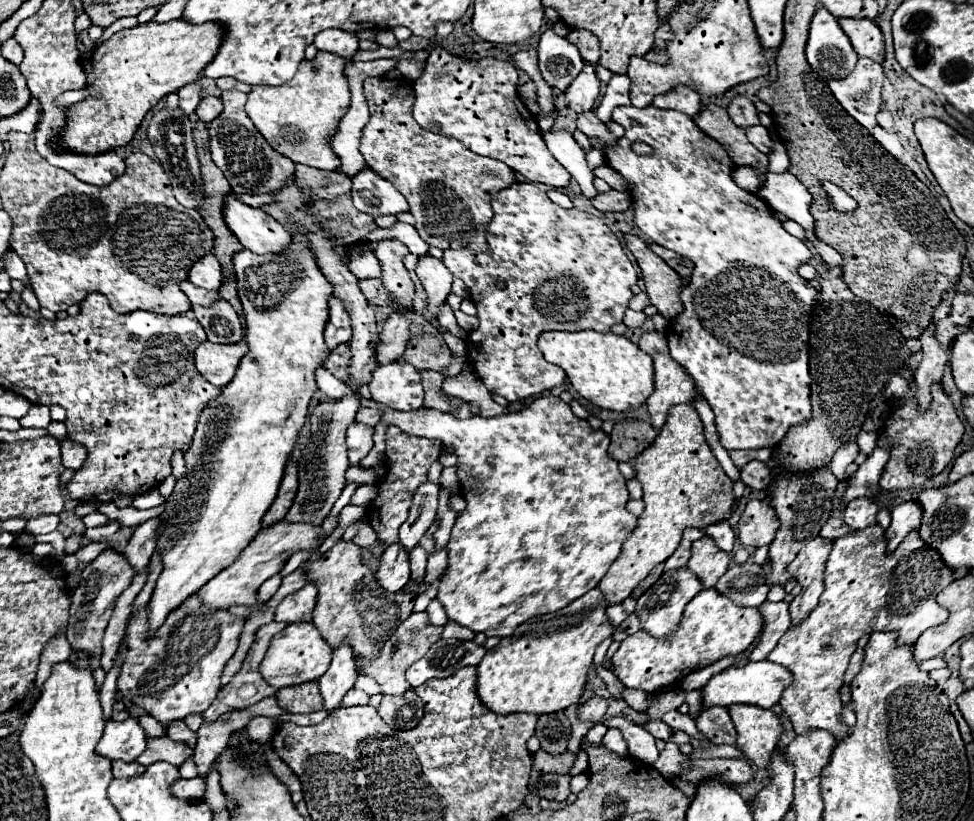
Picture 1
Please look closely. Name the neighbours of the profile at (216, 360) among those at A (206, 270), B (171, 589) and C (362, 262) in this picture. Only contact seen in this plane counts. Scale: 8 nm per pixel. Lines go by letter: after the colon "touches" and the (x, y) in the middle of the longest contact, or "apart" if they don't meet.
A: apart
B: touches (238, 364)
C: apart

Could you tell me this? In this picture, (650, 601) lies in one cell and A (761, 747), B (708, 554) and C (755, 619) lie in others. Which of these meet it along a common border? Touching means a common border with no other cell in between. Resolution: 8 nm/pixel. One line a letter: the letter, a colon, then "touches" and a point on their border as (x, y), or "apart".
A: apart
B: touches (695, 575)
C: touches (678, 623)

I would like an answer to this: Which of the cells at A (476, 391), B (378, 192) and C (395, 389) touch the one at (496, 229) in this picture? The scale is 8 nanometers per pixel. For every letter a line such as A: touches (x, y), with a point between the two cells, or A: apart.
A: touches (483, 383)
B: apart
C: apart

